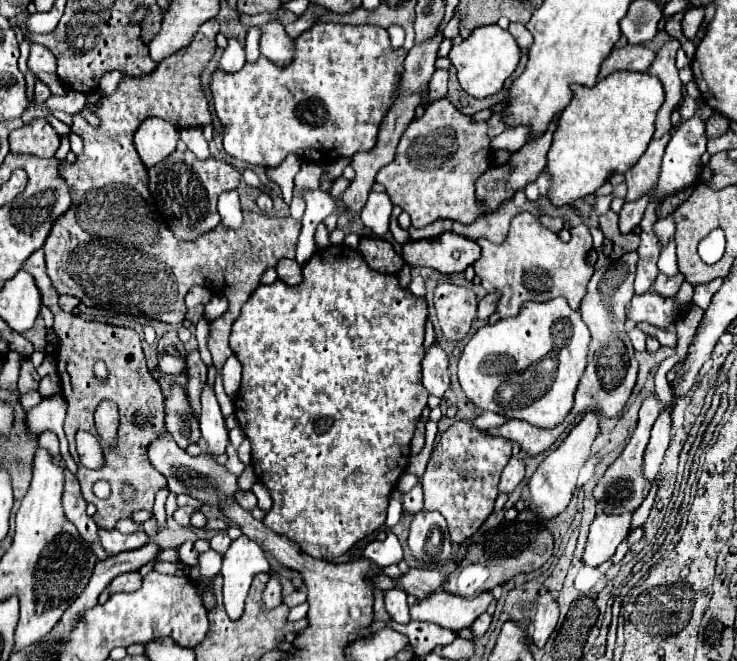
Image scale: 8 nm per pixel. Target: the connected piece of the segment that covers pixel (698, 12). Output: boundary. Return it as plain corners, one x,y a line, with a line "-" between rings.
691,8
687,14
685,14
685,18
683,18
683,34
689,38
689,40
693,40
693,36
697,34
697,30
699,30
699,26
701,26
701,22
703,22
703,16
705,16
705,8

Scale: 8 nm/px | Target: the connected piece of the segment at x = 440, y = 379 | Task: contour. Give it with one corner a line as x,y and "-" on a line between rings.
433,342
423,358
423,386
427,388
429,394
443,398
443,392
451,384
451,374
447,366
449,366
447,352
439,346
439,342

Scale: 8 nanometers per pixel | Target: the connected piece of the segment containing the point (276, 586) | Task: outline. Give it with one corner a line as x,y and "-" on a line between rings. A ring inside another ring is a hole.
271,578
267,582
267,588
263,592
263,606
265,610
271,610
271,608
277,608
281,604
283,596
281,596
281,584
277,578

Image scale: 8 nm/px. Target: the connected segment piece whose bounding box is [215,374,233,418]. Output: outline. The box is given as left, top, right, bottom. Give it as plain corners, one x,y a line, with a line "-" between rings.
217,374
217,380
215,380
215,394
217,394
217,400
219,400
219,406
221,406
221,412
223,416
231,416
233,414
233,400
225,394
223,386
221,386
221,376

